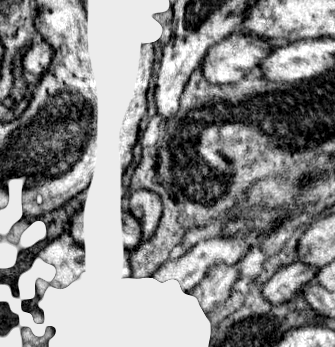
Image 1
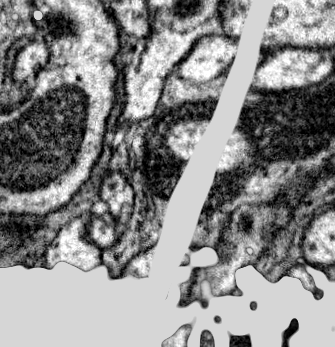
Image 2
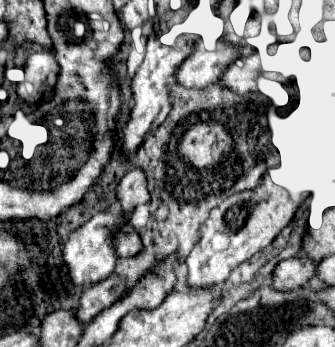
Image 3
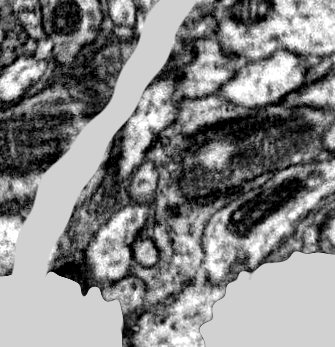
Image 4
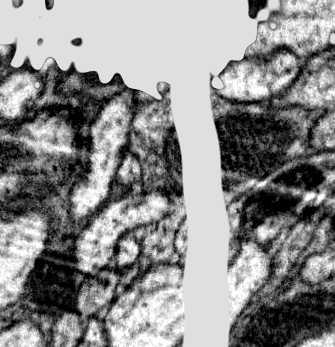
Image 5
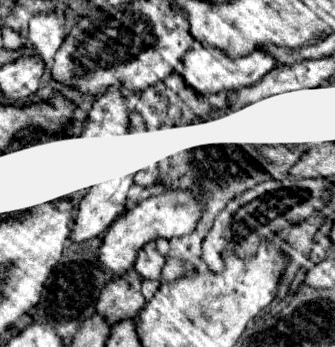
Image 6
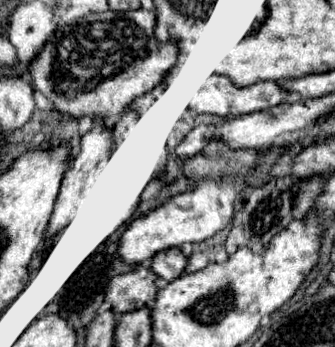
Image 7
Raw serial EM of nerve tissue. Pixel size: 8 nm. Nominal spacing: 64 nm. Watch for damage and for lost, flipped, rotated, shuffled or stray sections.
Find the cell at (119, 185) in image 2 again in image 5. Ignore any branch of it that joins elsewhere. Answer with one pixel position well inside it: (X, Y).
(131, 172)

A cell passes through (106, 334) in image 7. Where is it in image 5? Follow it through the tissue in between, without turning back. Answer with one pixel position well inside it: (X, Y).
(65, 335)

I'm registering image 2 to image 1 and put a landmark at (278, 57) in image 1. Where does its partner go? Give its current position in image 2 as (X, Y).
(284, 62)

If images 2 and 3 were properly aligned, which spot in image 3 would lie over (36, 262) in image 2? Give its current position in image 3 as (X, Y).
(44, 265)

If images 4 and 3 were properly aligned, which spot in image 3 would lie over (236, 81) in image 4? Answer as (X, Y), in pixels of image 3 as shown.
(222, 74)

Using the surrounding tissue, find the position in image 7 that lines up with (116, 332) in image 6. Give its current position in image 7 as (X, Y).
(119, 328)

